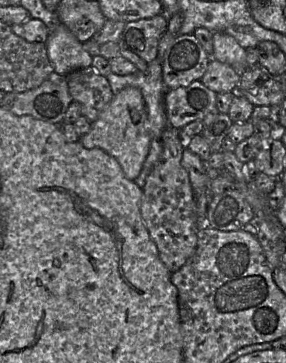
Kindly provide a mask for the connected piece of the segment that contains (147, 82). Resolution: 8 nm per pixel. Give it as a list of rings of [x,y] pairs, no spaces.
[[[155,58],[148,63],[147,69],[143,72],[137,70],[135,73],[125,76],[111,72],[107,76],[113,94],[130,86],[140,89],[147,108],[151,142],[142,170],[134,180],[140,188],[144,187],[148,174],[162,153],[162,132],[169,126],[164,108],[164,96],[168,88],[163,81],[162,67],[163,58]]]

